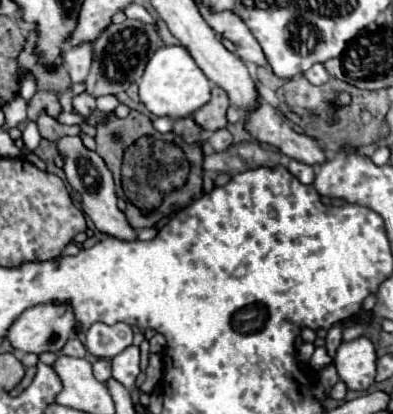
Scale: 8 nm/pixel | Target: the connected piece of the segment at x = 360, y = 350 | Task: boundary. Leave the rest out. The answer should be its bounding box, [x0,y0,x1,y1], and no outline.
[335,335,375,391]

